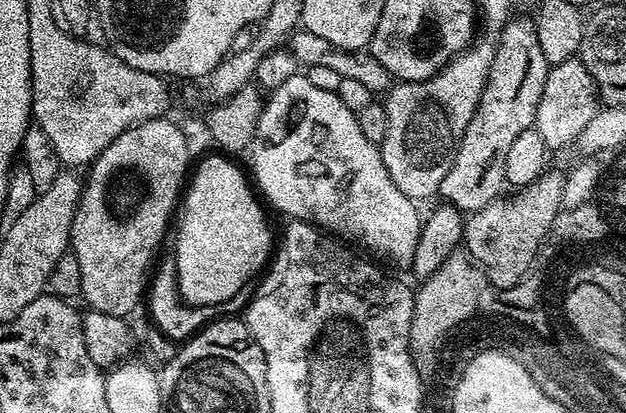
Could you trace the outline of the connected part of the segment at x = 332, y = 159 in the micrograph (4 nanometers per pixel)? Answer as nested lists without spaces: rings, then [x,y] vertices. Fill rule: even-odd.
[[[307,78],[304,90],[292,90],[292,110],[288,110],[288,118],[284,118],[284,130],[276,130],[276,134],[268,134],[268,138],[260,138],[260,142],[253,138],[251,154],[251,177],[254,182],[256,177],[255,185],[258,190],[260,185],[261,190],[259,193],[265,199],[268,197],[282,213],[289,214],[289,219],[311,222],[313,226],[349,243],[357,242],[352,243],[357,247],[365,246],[373,250],[377,259],[385,258],[396,266],[411,267],[414,248],[418,248],[422,214],[416,211],[417,203],[407,198],[396,187],[394,180],[390,180],[390,172],[380,155],[380,147],[362,136],[356,114],[350,112],[346,104],[342,104],[336,92],[318,88],[310,84]]]

